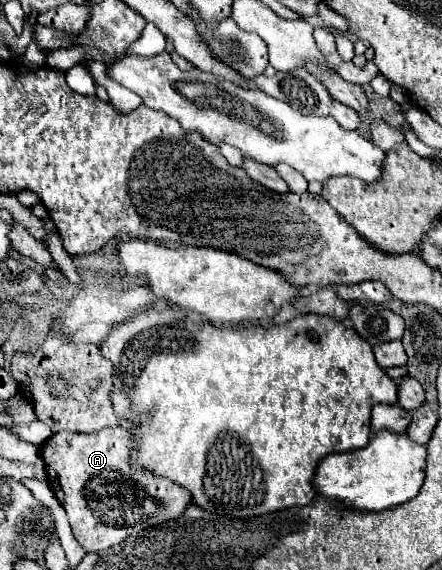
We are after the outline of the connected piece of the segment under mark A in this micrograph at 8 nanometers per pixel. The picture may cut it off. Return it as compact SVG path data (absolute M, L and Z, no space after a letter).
M103 427L95 433L69 433L61 431L51 435L41 447L41 459L45 461L45 471L51 487L59 503L65 507L75 539L81 543L85 551L101 551L111 545L117 545L131 533L143 531L151 525L159 525L163 521L171 521L187 509L191 503L191 495L181 485L175 485L171 479L151 477L143 471L133 471L129 467L129 457L133 455L131 435L123 427Z

